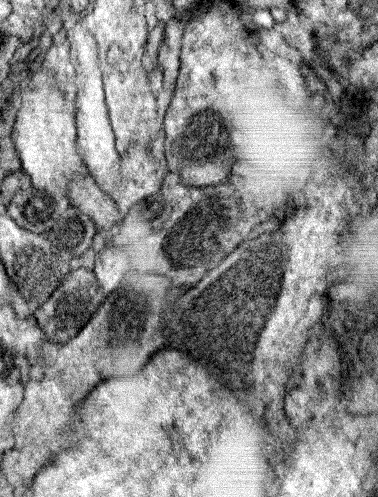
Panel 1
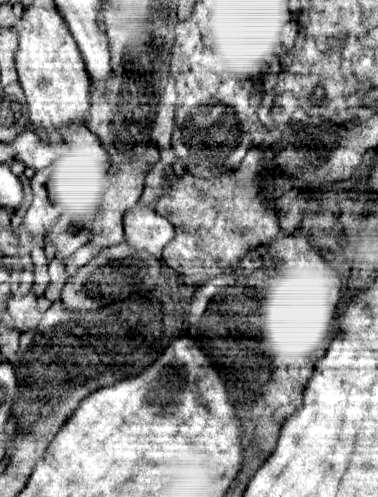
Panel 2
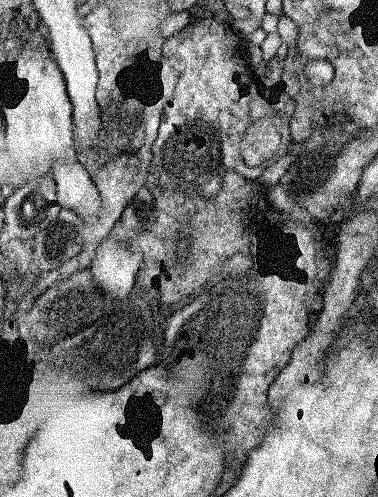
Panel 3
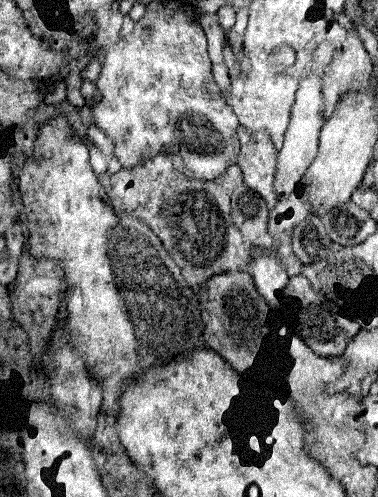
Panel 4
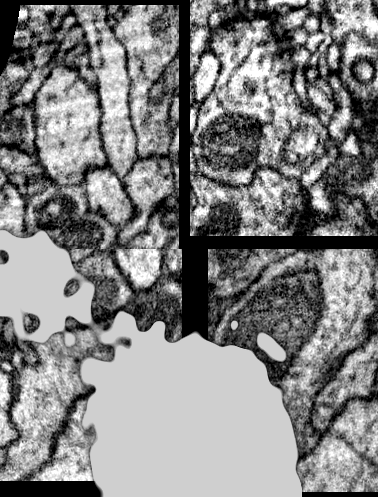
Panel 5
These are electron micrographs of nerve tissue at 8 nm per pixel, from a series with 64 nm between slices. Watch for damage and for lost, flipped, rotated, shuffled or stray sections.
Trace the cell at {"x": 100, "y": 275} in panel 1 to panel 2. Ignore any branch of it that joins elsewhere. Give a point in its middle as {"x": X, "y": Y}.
{"x": 150, "y": 233}

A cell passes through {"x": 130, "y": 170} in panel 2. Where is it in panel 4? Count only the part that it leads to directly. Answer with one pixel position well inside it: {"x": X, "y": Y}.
{"x": 256, "y": 161}

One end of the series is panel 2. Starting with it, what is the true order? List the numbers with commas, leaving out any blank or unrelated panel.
2, 3, 5, 1, 4

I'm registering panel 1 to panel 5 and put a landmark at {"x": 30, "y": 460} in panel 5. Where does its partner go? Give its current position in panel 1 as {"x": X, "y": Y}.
{"x": 21, "y": 470}

